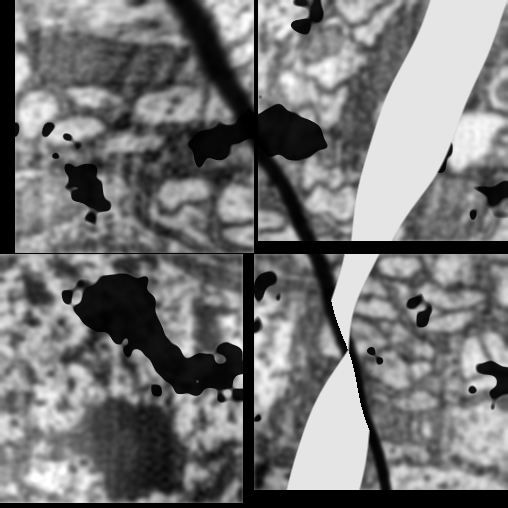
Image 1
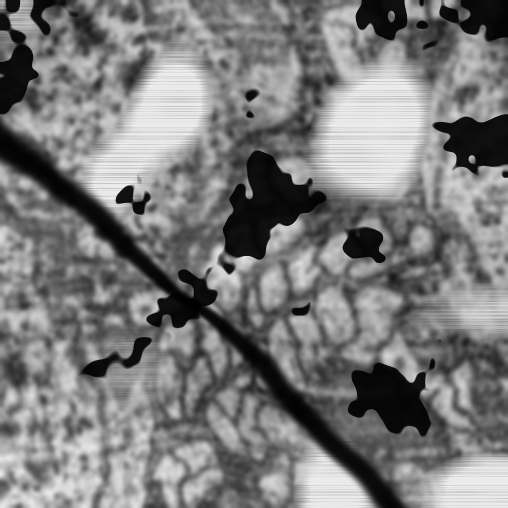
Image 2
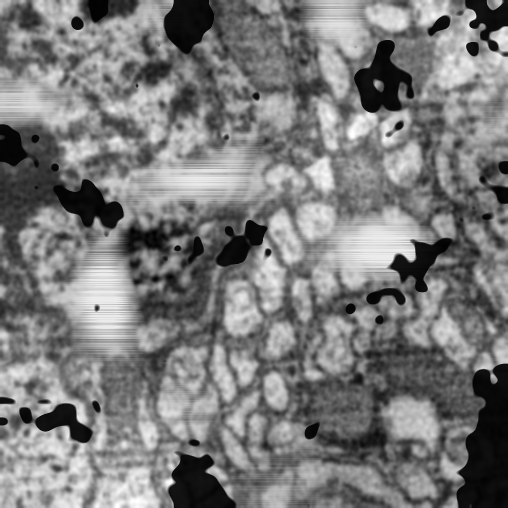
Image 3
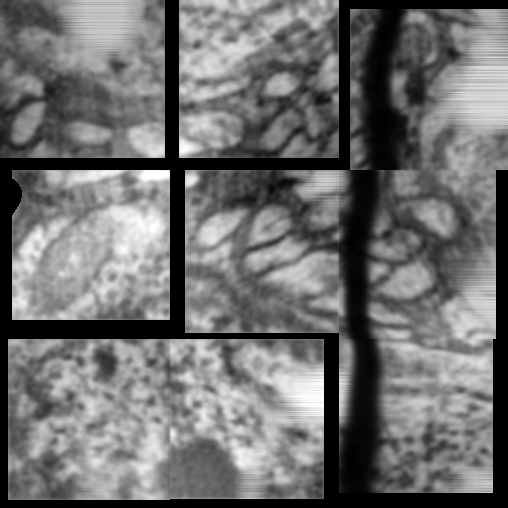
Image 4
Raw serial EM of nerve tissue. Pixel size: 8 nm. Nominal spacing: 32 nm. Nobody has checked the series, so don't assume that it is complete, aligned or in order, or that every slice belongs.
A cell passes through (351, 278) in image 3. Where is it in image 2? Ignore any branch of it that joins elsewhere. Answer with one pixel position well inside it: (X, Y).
(305, 276)

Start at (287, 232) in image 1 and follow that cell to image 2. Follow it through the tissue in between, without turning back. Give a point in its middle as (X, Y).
(224, 284)

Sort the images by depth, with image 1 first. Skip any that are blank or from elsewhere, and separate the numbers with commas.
1, 3, 4, 2

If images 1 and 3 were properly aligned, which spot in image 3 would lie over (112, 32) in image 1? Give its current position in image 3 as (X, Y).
(434, 82)

